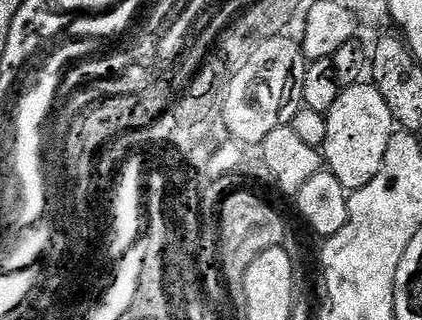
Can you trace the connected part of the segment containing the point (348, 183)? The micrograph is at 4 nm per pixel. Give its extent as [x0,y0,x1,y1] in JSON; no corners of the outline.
[321,83,396,191]

